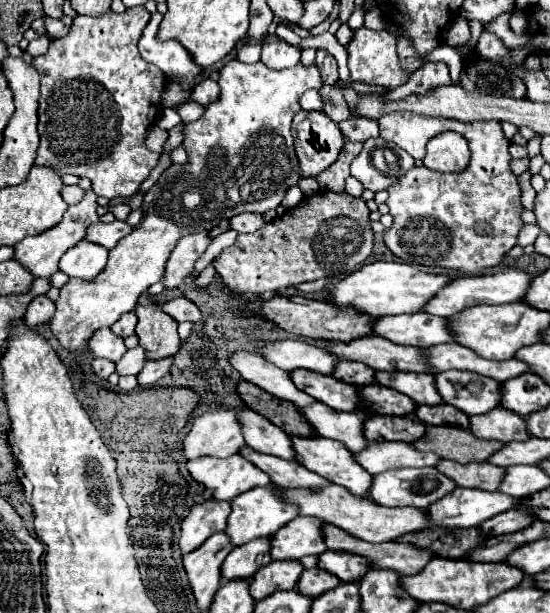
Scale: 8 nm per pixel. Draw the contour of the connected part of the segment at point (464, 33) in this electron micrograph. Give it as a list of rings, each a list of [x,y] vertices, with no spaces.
[[[457,16],[445,30],[445,42],[453,48],[459,48],[459,46],[465,46],[469,40],[471,40],[471,30],[467,20]]]

